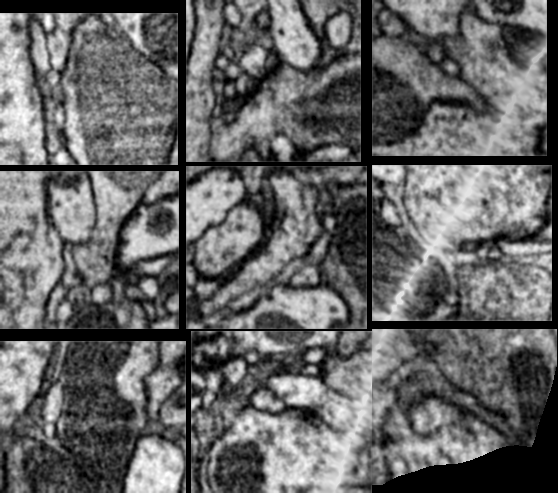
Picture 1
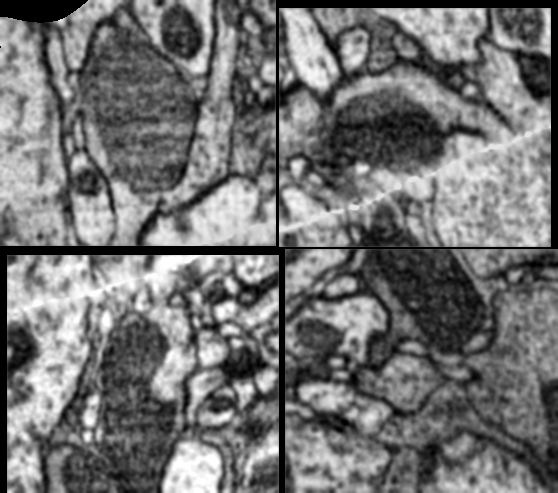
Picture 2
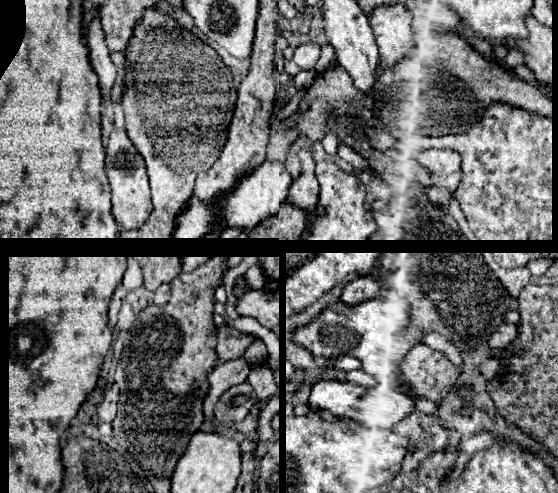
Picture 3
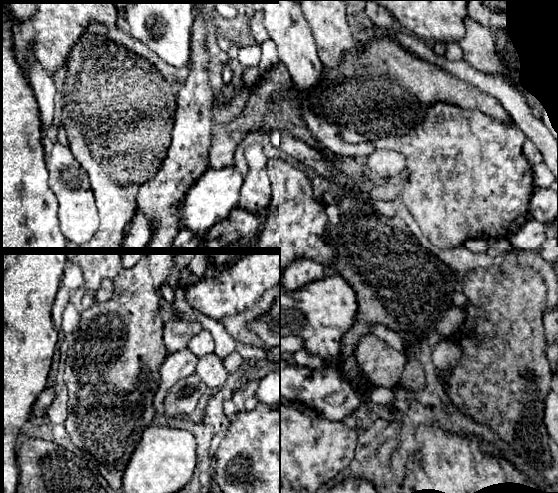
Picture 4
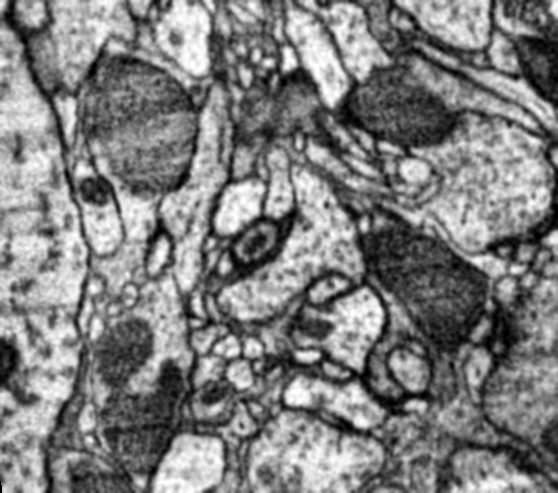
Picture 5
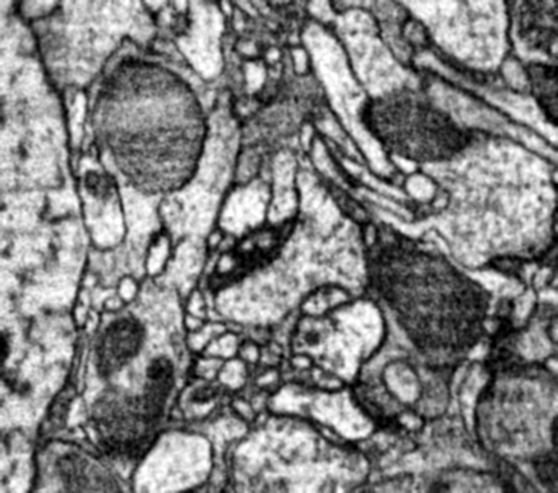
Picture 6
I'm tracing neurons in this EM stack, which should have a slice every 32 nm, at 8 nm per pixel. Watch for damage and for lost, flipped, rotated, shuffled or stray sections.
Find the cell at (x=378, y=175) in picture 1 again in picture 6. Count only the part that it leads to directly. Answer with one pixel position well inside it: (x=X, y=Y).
(x=421, y=189)

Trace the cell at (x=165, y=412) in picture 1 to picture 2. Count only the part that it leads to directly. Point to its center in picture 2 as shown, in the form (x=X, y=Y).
(x=218, y=410)

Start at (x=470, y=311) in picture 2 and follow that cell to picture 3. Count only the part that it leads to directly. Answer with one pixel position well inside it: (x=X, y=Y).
(x=454, y=292)

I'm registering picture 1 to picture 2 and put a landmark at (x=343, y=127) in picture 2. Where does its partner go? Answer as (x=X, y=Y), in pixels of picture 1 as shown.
(x=326, y=109)

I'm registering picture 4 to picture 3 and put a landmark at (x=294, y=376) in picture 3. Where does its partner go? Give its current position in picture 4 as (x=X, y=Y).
(x=245, y=368)

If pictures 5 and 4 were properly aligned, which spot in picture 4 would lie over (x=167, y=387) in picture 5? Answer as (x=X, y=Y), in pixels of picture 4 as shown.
(x=140, y=381)

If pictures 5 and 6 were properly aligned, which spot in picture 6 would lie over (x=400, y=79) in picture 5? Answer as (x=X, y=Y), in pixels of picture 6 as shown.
(x=411, y=91)

